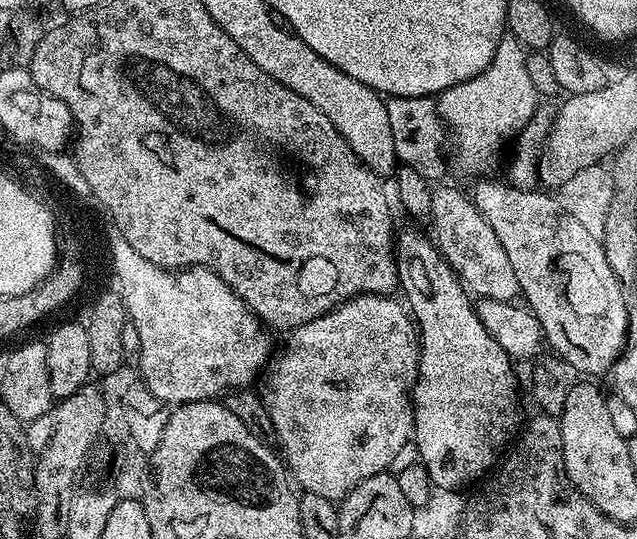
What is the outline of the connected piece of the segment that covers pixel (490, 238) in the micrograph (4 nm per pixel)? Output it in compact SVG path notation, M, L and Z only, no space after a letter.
M442 185L433 189L429 208L434 228L432 236L437 248L475 297L507 303L513 301L520 292L517 275L493 228L465 193L463 195L450 186Z

